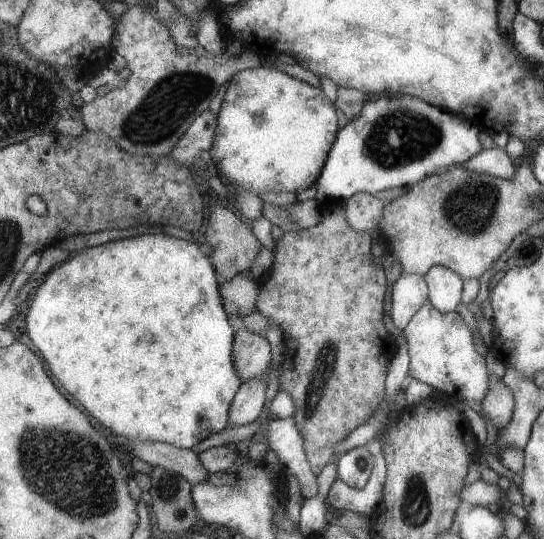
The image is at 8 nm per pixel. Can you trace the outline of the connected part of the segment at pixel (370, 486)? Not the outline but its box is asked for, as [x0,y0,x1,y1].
[328,431,387,516]

